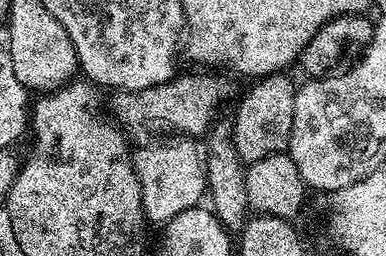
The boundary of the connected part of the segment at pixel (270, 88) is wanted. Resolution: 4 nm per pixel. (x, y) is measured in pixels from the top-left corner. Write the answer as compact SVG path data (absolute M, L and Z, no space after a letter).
M285 72L272 73L253 82L254 85L242 97L232 124L236 151L244 163L264 159L269 153L281 153L289 146L292 135L292 111L294 110L295 82L286 78Z

